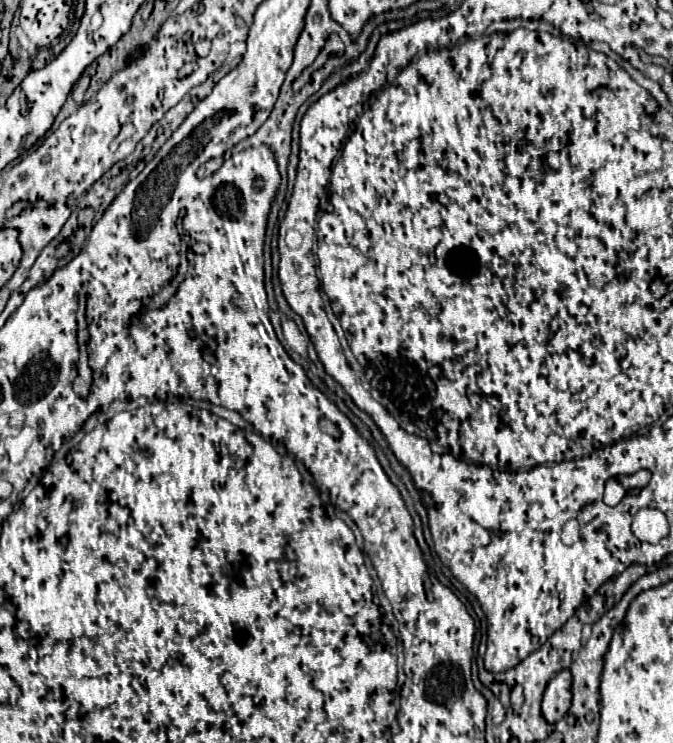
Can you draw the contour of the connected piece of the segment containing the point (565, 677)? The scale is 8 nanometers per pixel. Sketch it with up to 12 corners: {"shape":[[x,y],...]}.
{"shape":[[571,672],[545,688],[541,712],[559,722],[571,706]]}

